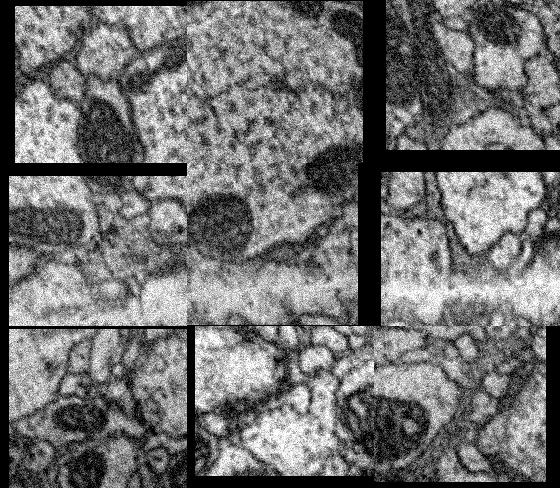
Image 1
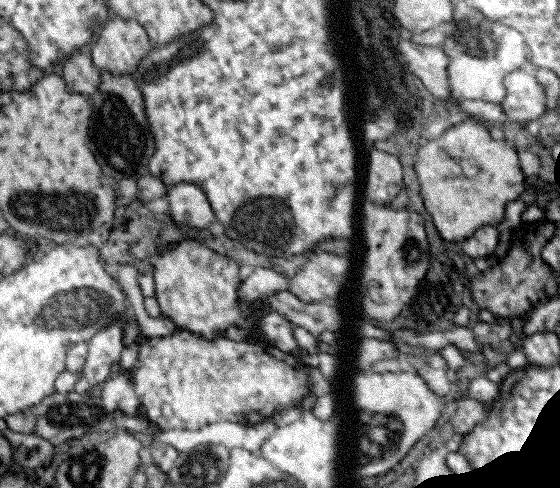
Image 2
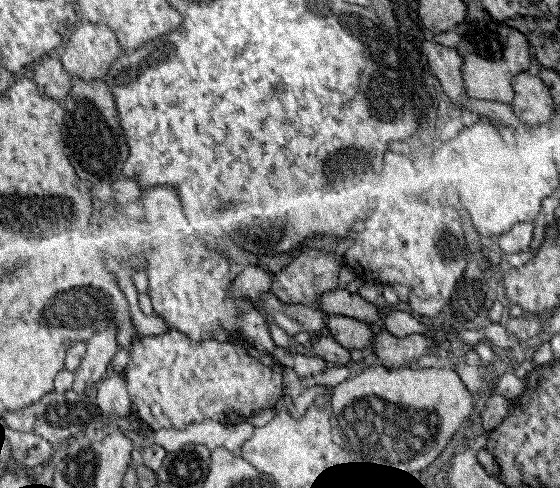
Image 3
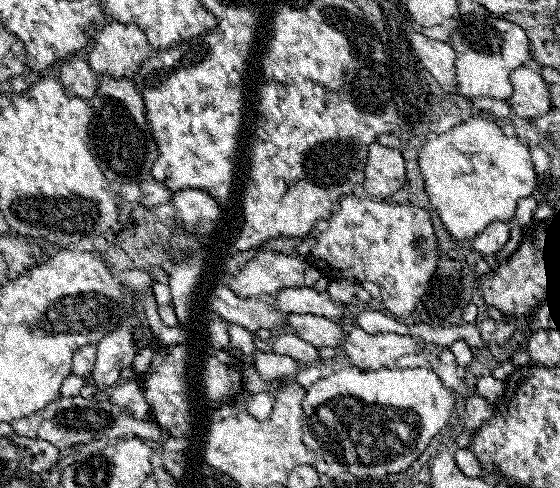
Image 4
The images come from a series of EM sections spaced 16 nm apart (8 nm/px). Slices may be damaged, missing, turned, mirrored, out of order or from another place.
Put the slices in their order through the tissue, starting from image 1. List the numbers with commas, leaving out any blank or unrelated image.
1, 4, 2, 3

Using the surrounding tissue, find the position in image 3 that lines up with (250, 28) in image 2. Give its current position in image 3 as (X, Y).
(213, 32)

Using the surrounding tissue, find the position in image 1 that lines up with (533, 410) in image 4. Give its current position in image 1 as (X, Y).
(535, 405)

